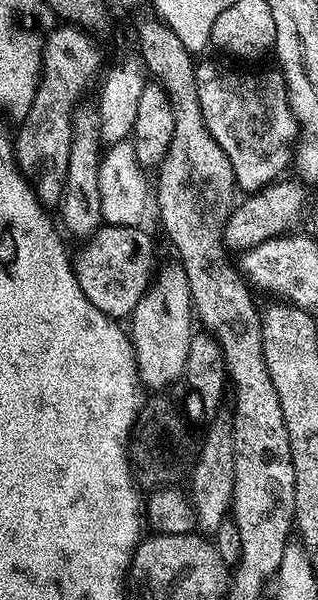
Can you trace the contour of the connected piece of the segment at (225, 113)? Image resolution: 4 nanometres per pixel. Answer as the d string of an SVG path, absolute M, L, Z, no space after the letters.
M217 62L196 63L197 87L199 88L199 108L203 108L203 120L215 136L219 148L231 160L233 178L242 191L256 192L282 177L285 169L290 169L295 158L295 147L299 142L299 123L289 103L289 85L280 69L273 70L232 70Z

